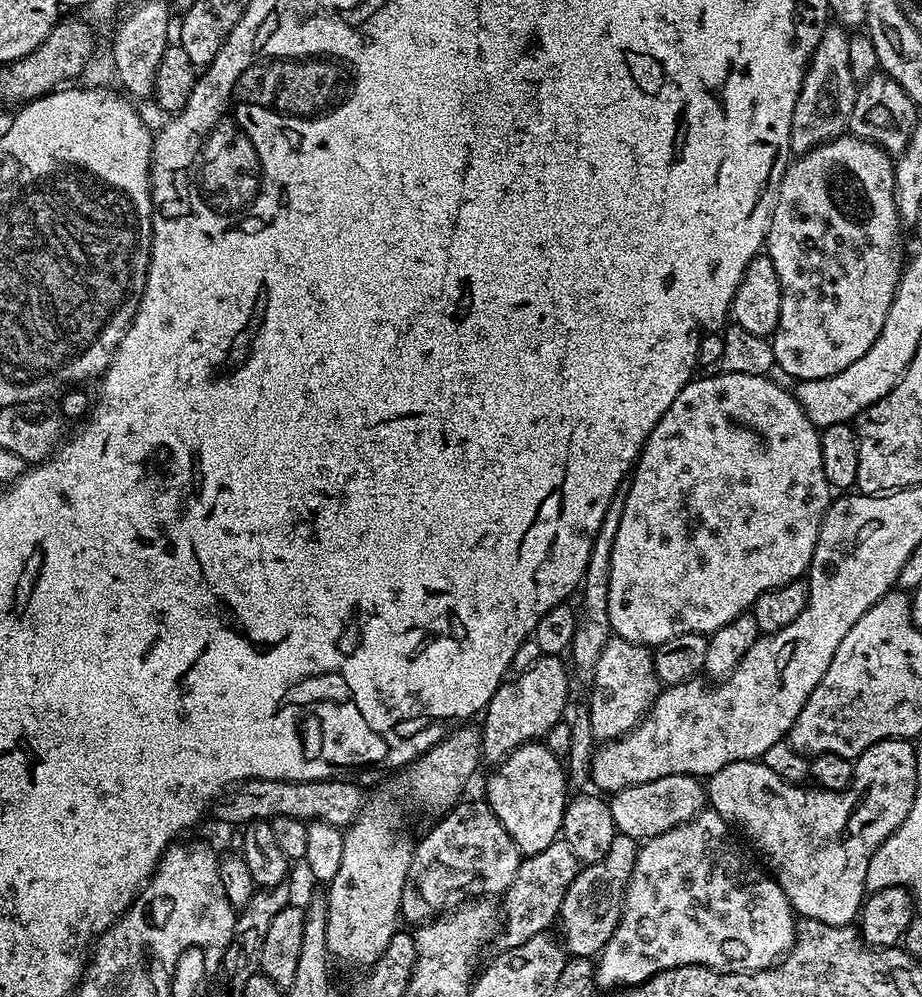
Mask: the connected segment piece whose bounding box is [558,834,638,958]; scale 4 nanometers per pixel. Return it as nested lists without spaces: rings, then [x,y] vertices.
[[[617,834],[614,842],[610,842],[610,850],[606,850],[606,858],[583,865],[574,882],[570,882],[570,890],[566,890],[566,898],[562,898],[558,917],[558,928],[564,931],[562,947],[569,957],[595,957],[610,940],[610,934],[614,934],[620,921],[624,887],[634,870],[637,847],[637,841]]]

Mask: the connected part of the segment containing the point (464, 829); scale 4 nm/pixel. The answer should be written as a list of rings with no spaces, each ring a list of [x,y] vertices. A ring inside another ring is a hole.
[[[483,799],[467,800],[448,809],[421,840],[415,841],[406,886],[402,886],[400,915],[405,925],[419,926],[435,920],[445,911],[444,900],[463,892],[469,892],[472,898],[499,897],[518,874],[522,853],[514,838],[506,834],[506,826],[498,822],[494,810]]]

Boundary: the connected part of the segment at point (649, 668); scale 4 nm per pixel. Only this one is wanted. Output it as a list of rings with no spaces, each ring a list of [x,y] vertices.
[[[613,638],[606,642],[595,668],[591,669],[592,693],[586,696],[590,726],[595,739],[611,742],[628,735],[643,720],[662,691],[654,670],[653,649],[643,644]]]

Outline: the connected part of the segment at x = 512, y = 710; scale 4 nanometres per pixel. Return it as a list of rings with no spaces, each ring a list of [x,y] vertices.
[[[543,655],[532,668],[515,678],[505,679],[499,690],[490,698],[482,713],[480,728],[480,754],[485,765],[499,766],[516,748],[523,744],[540,742],[556,723],[565,719],[569,707],[568,672],[559,655]]]

